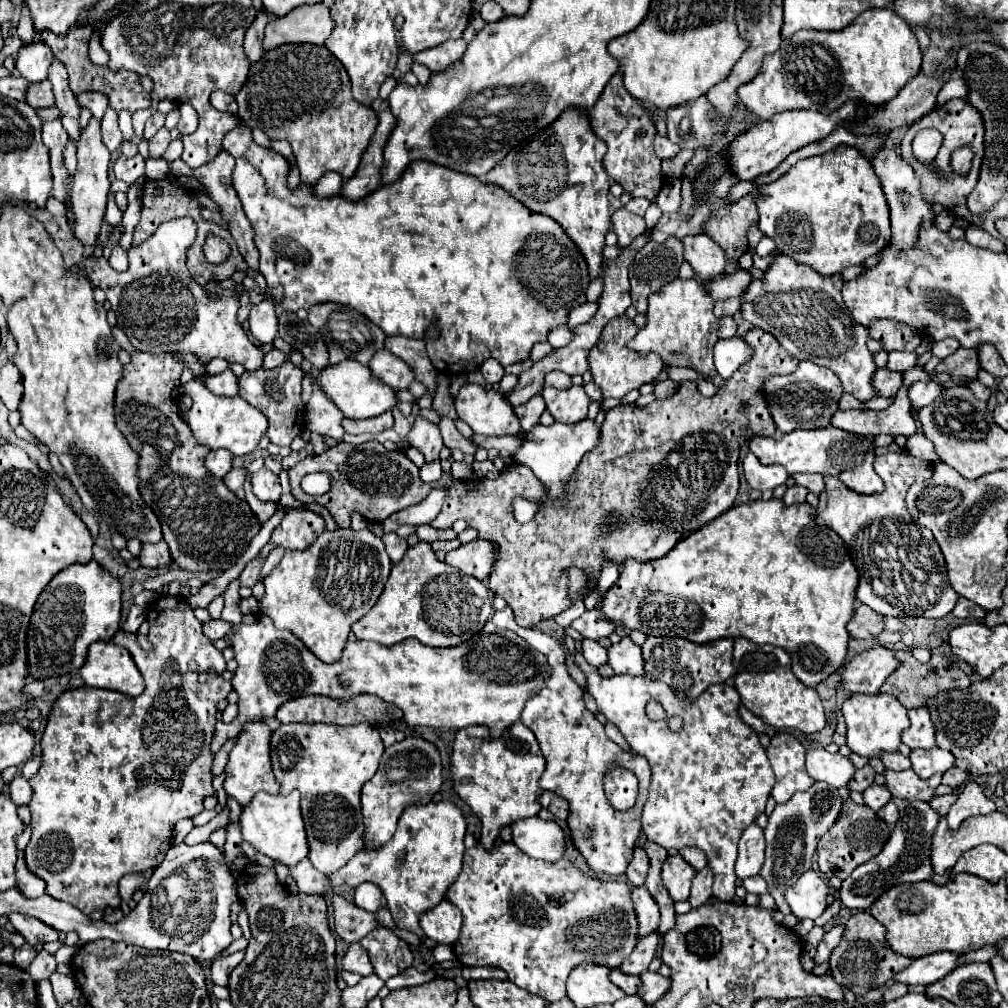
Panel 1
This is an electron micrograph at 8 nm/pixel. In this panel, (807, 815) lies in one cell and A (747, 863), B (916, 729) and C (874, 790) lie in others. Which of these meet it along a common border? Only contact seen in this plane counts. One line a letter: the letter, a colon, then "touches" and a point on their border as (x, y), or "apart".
A: touches (764, 851)
B: apart
C: apart

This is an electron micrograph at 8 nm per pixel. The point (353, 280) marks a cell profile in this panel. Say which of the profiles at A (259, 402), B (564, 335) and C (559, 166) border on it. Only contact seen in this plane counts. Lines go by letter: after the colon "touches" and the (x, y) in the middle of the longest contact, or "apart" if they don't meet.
A: apart
B: touches (553, 329)
C: touches (544, 215)

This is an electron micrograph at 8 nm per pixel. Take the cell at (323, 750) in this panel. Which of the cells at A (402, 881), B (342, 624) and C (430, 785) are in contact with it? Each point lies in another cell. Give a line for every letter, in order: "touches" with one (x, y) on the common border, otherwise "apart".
A: touches (347, 863)
B: apart
C: touches (360, 798)

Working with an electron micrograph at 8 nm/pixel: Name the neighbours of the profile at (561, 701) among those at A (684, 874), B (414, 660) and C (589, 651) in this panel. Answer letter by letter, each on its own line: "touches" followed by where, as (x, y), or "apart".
A: apart
B: touches (531, 648)
C: apart

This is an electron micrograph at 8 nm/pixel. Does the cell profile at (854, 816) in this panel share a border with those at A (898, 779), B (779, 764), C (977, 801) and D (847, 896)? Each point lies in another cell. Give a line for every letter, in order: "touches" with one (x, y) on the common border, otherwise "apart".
A: apart
B: apart
C: apart
D: touches (869, 859)

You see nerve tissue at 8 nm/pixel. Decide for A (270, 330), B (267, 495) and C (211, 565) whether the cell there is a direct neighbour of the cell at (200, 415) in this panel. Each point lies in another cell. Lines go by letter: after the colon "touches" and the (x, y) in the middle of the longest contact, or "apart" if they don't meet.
A: apart
B: apart
C: touches (195, 437)

